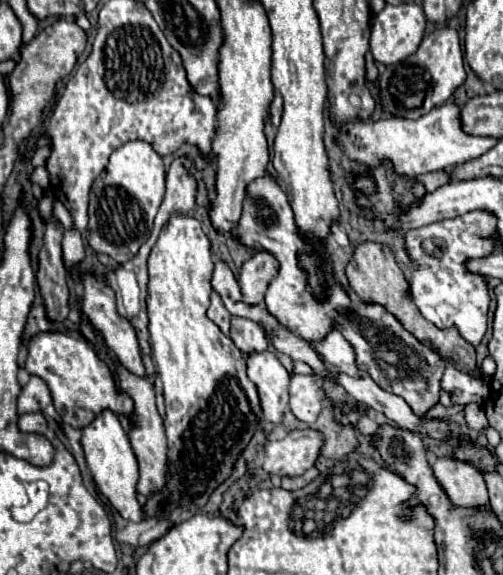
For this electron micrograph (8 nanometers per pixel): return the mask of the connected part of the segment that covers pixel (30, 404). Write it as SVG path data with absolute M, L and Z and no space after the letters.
M33 375L17 399L17 413L19 415L37 413L37 411L43 411L49 403L51 403L51 395L47 385Z

